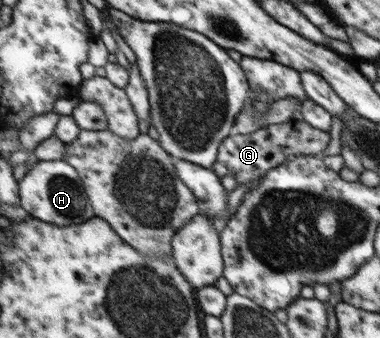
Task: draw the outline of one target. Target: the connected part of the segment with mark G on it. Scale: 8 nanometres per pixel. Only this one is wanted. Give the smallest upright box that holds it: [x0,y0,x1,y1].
[212,118,331,184]

